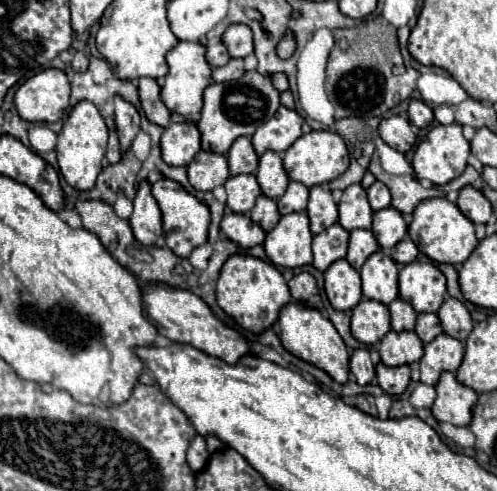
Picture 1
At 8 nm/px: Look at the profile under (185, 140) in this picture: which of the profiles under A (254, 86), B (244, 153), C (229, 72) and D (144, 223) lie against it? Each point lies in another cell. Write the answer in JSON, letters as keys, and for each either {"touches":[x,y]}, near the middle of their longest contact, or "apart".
{"A":{"touches":[199,133]},"B":"apart","C":"apart","D":"apart"}

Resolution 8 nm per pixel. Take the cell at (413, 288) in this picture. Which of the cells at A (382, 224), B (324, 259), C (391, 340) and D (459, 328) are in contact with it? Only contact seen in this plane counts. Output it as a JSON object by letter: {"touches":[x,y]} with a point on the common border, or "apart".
{"A":"apart","B":"apart","C":"apart","D":{"touches":[441,304]}}

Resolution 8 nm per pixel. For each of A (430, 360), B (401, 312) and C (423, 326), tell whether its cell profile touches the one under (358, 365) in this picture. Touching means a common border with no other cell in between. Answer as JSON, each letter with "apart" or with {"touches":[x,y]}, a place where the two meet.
{"A":"apart","B":"apart","C":"apart"}

